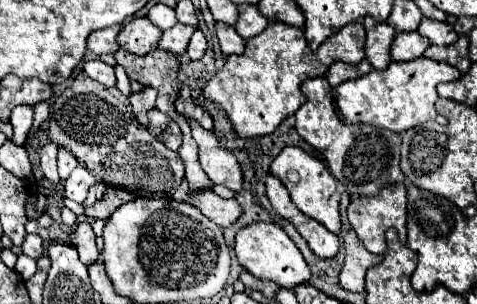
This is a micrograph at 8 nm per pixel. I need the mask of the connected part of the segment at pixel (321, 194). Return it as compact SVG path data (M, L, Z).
M287 146L273 160L271 174L275 174L285 184L285 188L291 194L291 200L295 202L295 206L303 214L307 214L309 218L321 222L329 232L339 234L339 230L341 230L341 222L339 222L339 200L341 200L341 194L337 192L337 180L331 176L327 166L319 158L311 156L309 152L301 150L299 146Z

